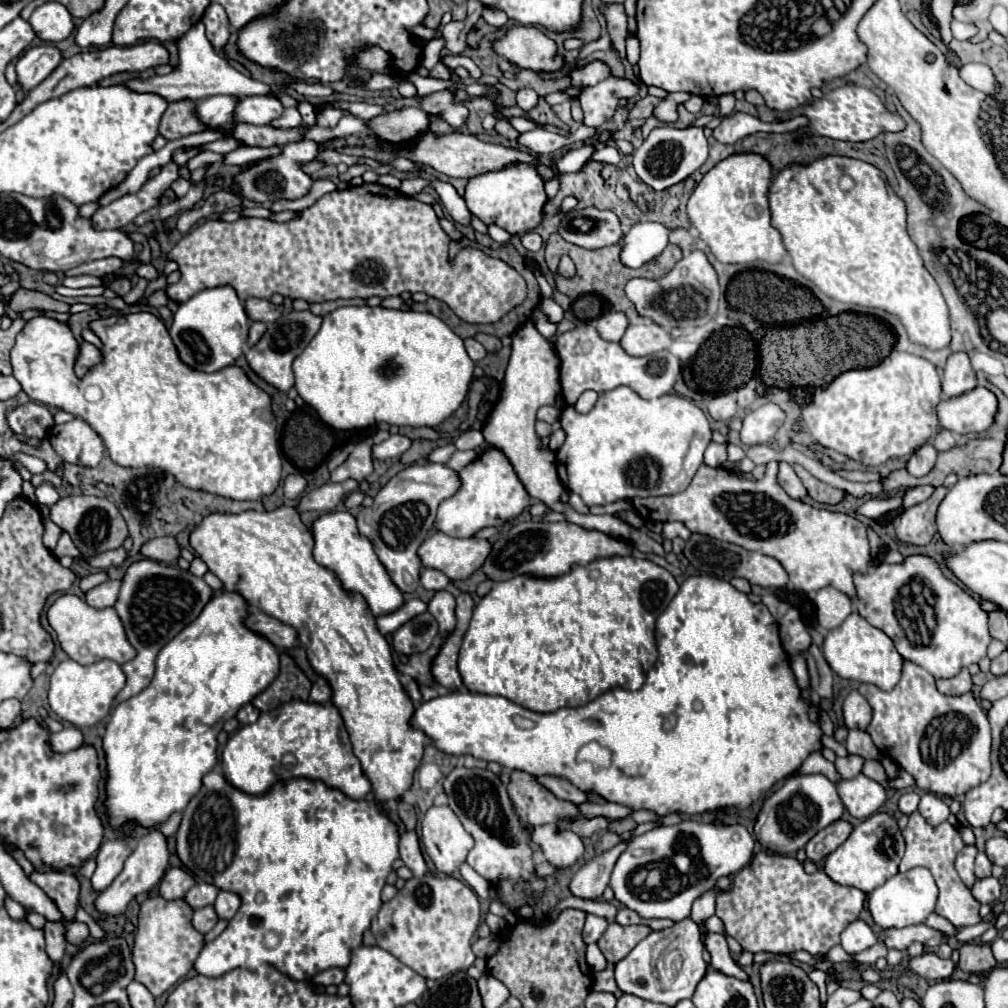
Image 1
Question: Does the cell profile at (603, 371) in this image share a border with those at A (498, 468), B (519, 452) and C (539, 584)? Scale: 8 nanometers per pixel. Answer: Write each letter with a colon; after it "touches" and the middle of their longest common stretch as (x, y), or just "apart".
A: apart
B: touches (559, 372)
C: apart

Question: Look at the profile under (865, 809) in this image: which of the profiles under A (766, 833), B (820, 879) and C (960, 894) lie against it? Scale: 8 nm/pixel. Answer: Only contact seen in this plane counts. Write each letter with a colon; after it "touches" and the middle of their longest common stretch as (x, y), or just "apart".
A: touches (840, 797)
B: apart
C: apart

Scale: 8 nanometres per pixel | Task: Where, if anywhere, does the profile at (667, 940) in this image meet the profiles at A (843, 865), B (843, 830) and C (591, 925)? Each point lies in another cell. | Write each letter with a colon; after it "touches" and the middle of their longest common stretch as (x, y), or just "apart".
A: apart
B: apart
C: apart

